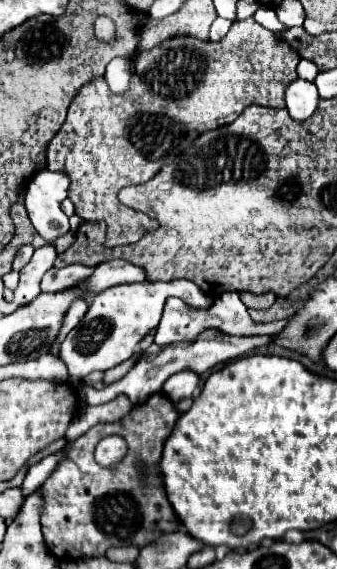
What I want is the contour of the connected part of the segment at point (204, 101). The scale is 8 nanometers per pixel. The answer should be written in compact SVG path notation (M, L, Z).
M247 18L247 20L239 20L239 22L233 22L229 32L225 34L223 40L219 42L203 42L203 40L197 40L197 38L191 38L191 36L173 36L169 38L167 42L161 42L159 46L147 50L147 52L137 52L133 56L133 76L131 76L131 88L123 94L113 94L105 82L105 78L93 78L89 84L85 84L77 96L73 98L71 106L69 106L69 112L67 112L67 120L65 124L61 126L61 130L53 136L53 140L47 144L47 168L49 170L63 170L65 174L69 174L71 178L71 194L69 194L69 200L75 204L75 214L81 216L83 220L105 220L107 222L107 238L105 238L105 248L115 248L115 246L123 246L123 244L133 244L137 242L145 232L151 232L151 230L157 230L157 222L147 218L142 212L135 212L127 206L123 206L119 200L117 200L117 192L125 186L133 186L133 184L143 184L147 180L151 180L155 176L155 172L159 172L167 162L171 162L171 158L177 158L195 138L197 134L203 134L207 130L213 130L213 128L219 128L219 126L225 126L225 124L231 124L247 106L251 104L259 104L259 106L267 106L267 108L285 108L285 88L297 78L297 64L299 64L299 54L295 54L295 50L279 40L275 34L271 34L269 30L265 30L261 24L257 24L253 18Z

